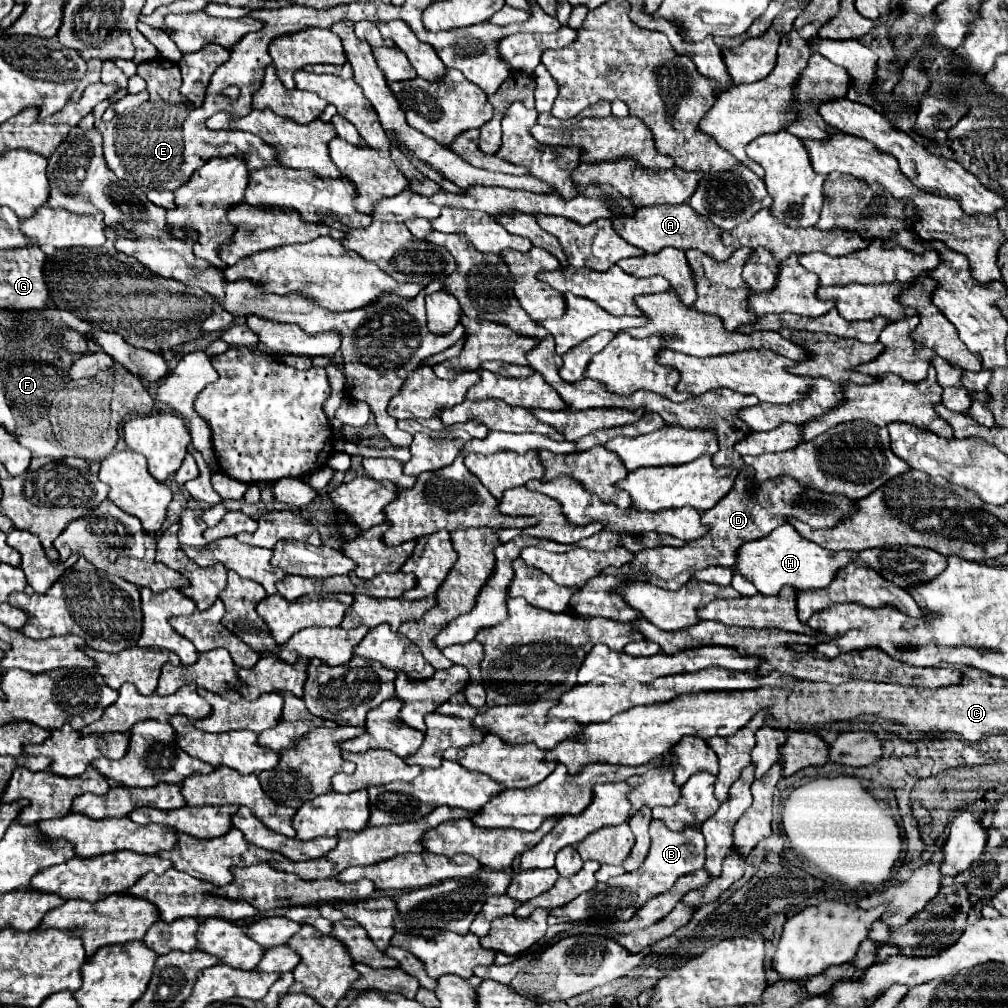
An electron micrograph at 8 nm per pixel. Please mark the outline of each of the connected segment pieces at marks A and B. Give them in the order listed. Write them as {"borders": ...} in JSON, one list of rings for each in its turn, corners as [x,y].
{"borders":[[[[687,203],[683,205],[653,205],[641,207],[635,211],[633,217],[613,217],[613,229],[631,245],[643,249],[645,253],[657,253],[663,247],[675,249],[699,249],[717,261],[725,261],[735,251],[733,247],[725,247],[719,241],[721,229],[715,227],[709,219],[699,217]]],[[[651,821],[649,825],[651,835],[651,849],[645,857],[643,865],[635,873],[623,873],[619,877],[611,877],[607,883],[597,883],[593,891],[579,895],[571,903],[553,909],[549,913],[549,925],[565,923],[565,921],[581,921],[589,917],[609,917],[627,921],[633,917],[635,909],[639,909],[649,897],[665,893],[673,887],[677,877],[697,871],[705,865],[705,839],[699,829],[683,829],[683,833],[671,833],[661,821]]]]}

